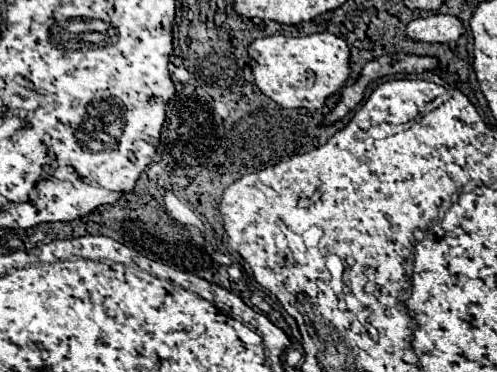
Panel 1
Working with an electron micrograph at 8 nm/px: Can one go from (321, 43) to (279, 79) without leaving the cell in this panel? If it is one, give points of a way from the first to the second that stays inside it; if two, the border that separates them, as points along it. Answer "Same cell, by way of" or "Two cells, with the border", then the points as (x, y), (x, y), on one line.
Same cell, by way of (302, 67)

